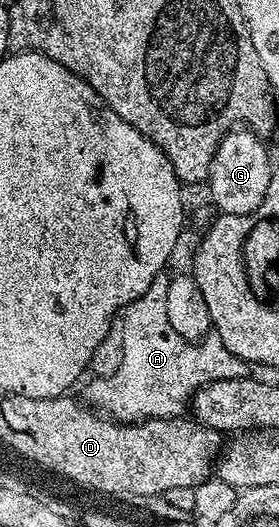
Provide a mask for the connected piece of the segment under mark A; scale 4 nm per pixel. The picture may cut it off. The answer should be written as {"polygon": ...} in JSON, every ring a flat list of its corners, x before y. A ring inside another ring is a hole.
{"polygon":[[160,279,153,280,148,290,135,302,125,305,119,323,123,326,123,362,119,362,119,370,115,370,115,374,90,379,89,389,84,396,88,407,106,417,122,422,166,420,182,415,190,407,194,394,203,386,246,375,245,361,231,354,231,350,223,346,216,334,204,336,196,342,184,340,175,334,171,322,167,322,167,283]]}

